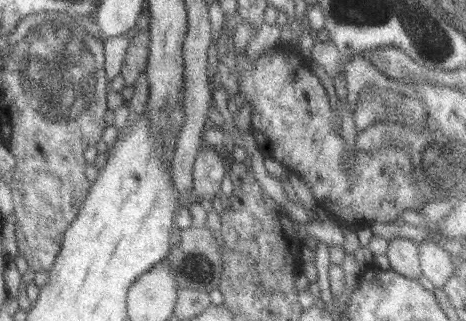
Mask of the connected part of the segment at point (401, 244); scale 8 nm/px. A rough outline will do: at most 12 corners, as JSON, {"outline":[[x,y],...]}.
{"outline":[[399,236],[387,242],[390,270],[418,280],[417,244]]}

